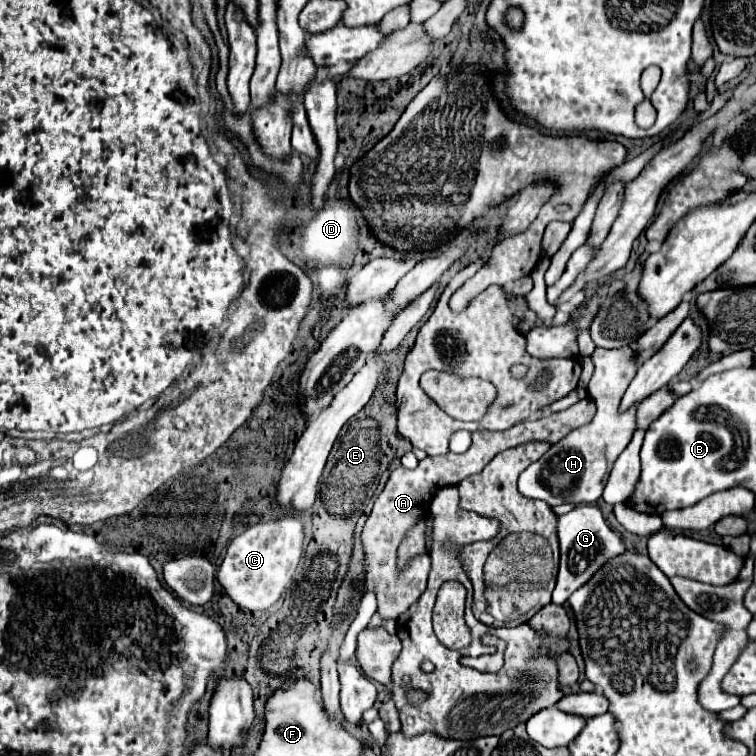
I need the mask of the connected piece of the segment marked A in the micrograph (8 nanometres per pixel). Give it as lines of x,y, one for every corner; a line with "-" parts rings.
590,397
574,403
572,407
552,413
548,417
536,419
536,421
524,421
518,423
506,431
474,431
472,433
472,445
466,453
446,453
446,455
436,455
436,457
426,457
418,463
416,469
406,469
398,467
392,471
384,491
374,503
374,509
364,525
362,531
362,549
364,549
364,577
358,583
358,597
364,597
366,593
374,591
378,599
378,613
382,619
398,619
426,589
428,581
428,571
430,571
430,557
426,553
414,555
406,563
404,569
398,569
398,547
406,533
422,519
428,515
428,507
432,497
436,495
438,489
448,487
448,485
458,485
462,479
480,473
492,459
504,449
516,447
520,443
532,441
532,439
542,439
550,443
558,443
564,439
570,431
590,423
594,417
594,401

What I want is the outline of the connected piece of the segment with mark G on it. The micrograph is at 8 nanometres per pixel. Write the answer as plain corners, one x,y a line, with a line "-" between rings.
576,505
570,513
562,515
558,519
558,539
560,539
560,571
552,601
560,605
564,605
578,587
588,583
592,575
598,569
602,569
602,565
606,565
608,559
624,553
622,539
608,527
600,507
596,505

